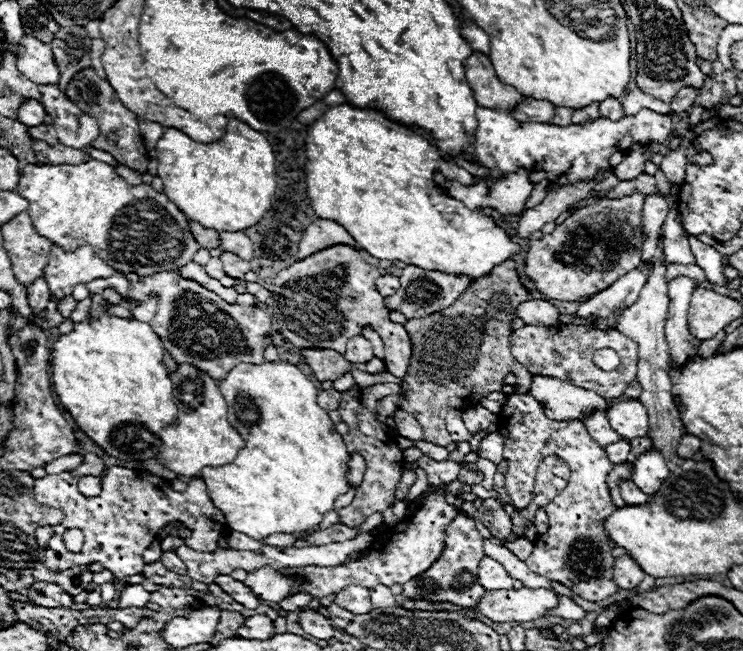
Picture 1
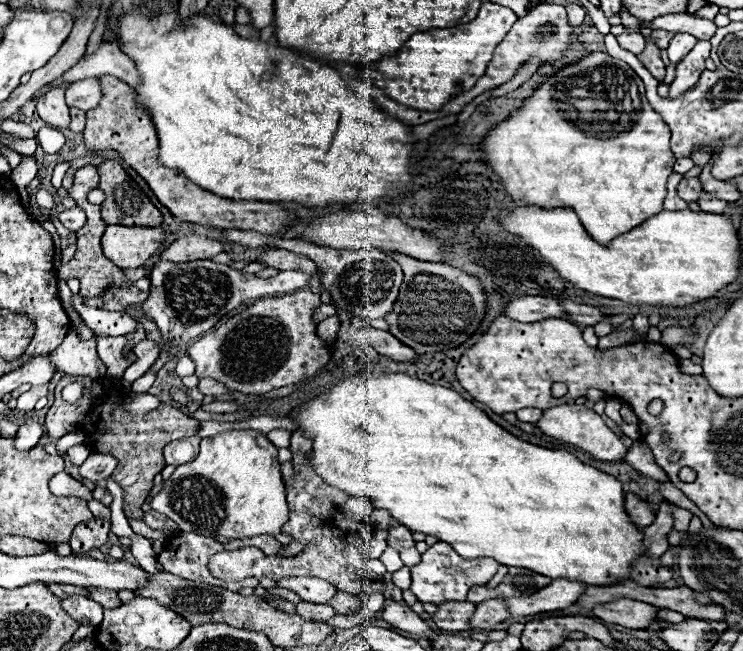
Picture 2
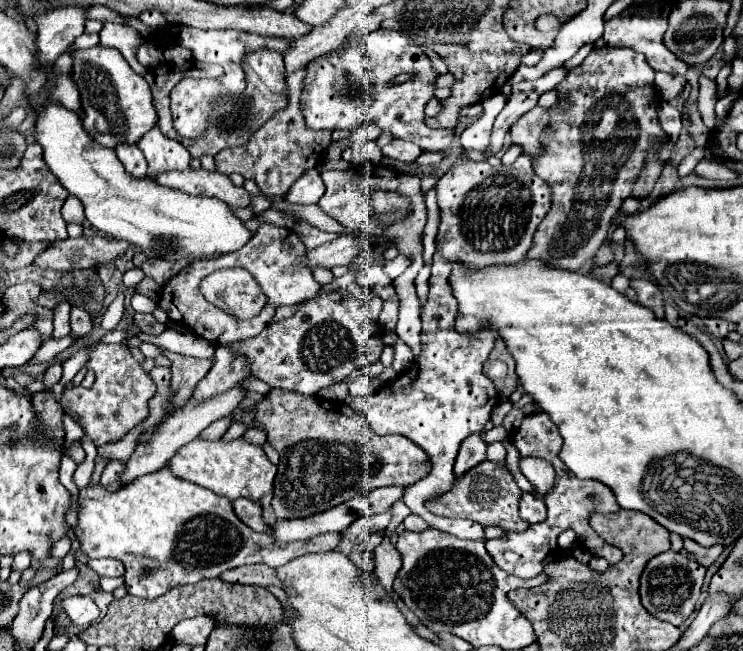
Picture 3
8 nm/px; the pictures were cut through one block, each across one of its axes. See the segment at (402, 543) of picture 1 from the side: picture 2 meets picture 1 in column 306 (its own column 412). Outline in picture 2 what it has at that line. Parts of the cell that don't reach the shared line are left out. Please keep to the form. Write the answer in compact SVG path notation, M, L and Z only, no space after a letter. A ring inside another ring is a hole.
M436 542L434 546L430 546L424 554L420 564L412 566L412 594L418 598L418 602L432 602L432 604L442 604L448 600L458 600L464 602L466 594L472 586L482 586L486 582L492 580L492 576L498 570L498 562L496 560L464 560L460 558L452 546L444 544L444 542Z

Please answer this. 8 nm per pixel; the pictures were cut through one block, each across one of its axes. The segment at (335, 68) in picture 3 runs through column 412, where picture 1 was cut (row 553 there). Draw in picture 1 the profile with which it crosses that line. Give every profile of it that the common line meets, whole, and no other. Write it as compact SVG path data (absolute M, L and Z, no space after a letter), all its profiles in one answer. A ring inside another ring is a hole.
M86 452L84 462L74 470L54 476L46 474L44 478L34 480L34 500L52 508L60 508L64 512L64 522L54 526L54 538L50 538L48 546L44 548L44 564L50 570L66 570L70 566L100 562L106 570L122 580L126 576L142 572L144 550L156 540L158 532L174 520L192 530L192 536L185 539L184 544L196 551L216 550L216 540L228 532L224 514L216 510L206 494L206 484L200 478L192 480L186 492L176 492L170 488L170 482L166 478L142 470L106 466L94 452ZM82 476L100 476L100 496L88 498L78 490L78 480ZM68 528L84 530L84 546L80 554L68 554L64 546L62 534Z

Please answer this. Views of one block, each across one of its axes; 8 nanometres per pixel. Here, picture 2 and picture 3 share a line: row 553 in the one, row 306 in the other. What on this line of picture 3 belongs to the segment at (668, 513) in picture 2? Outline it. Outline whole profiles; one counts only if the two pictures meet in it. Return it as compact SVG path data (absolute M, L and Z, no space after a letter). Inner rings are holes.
M636 278L630 282L630 286L636 290L638 302L642 306L648 306L656 318L664 318L664 300L662 300L662 292L658 290L656 284Z

